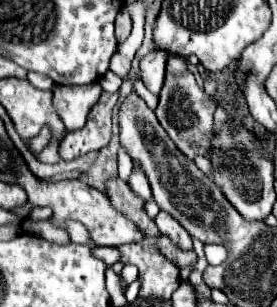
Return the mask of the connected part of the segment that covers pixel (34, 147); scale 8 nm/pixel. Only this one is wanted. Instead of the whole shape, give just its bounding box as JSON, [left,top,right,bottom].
[29,127,51,153]

